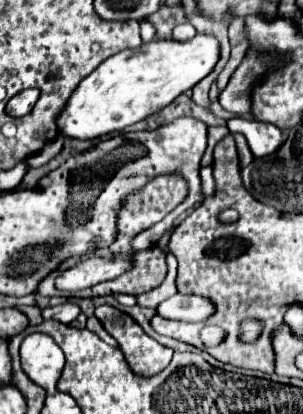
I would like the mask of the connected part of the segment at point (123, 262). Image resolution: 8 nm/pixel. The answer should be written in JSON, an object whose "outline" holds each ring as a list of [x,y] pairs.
{"outline":[[[119,255],[113,259],[93,257],[77,262],[57,278],[57,288],[63,292],[77,292],[100,282],[111,280],[134,267],[130,256]]]}

